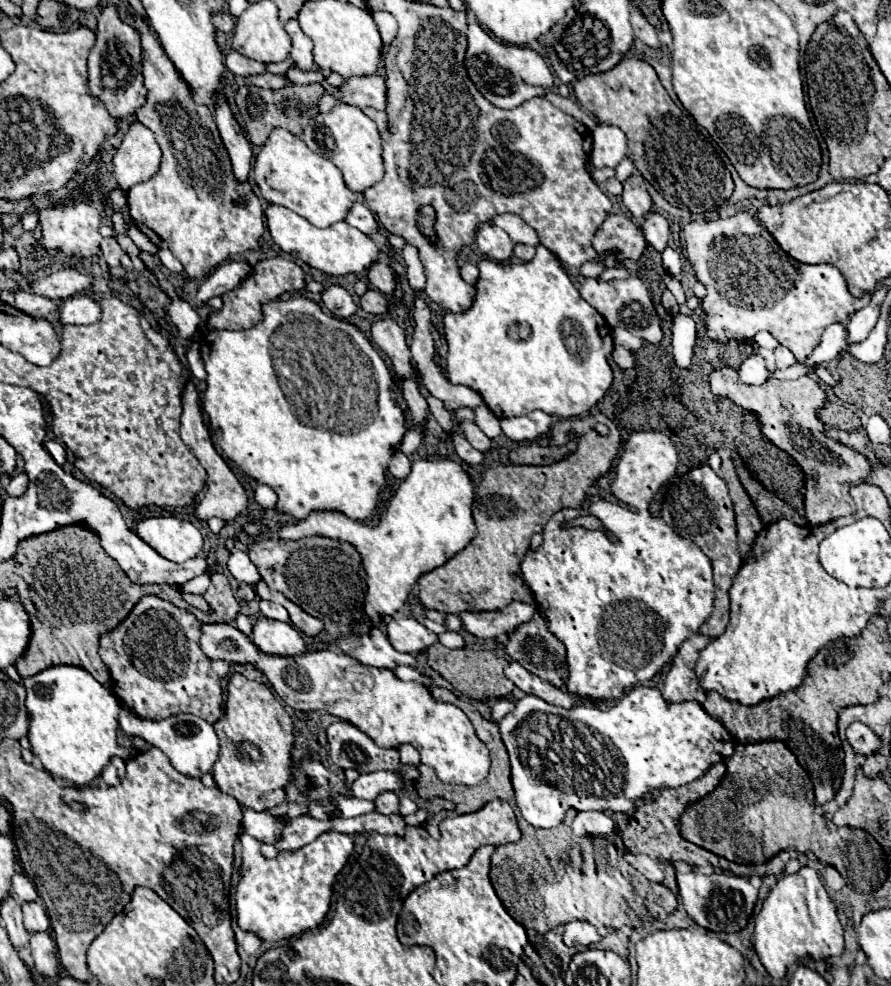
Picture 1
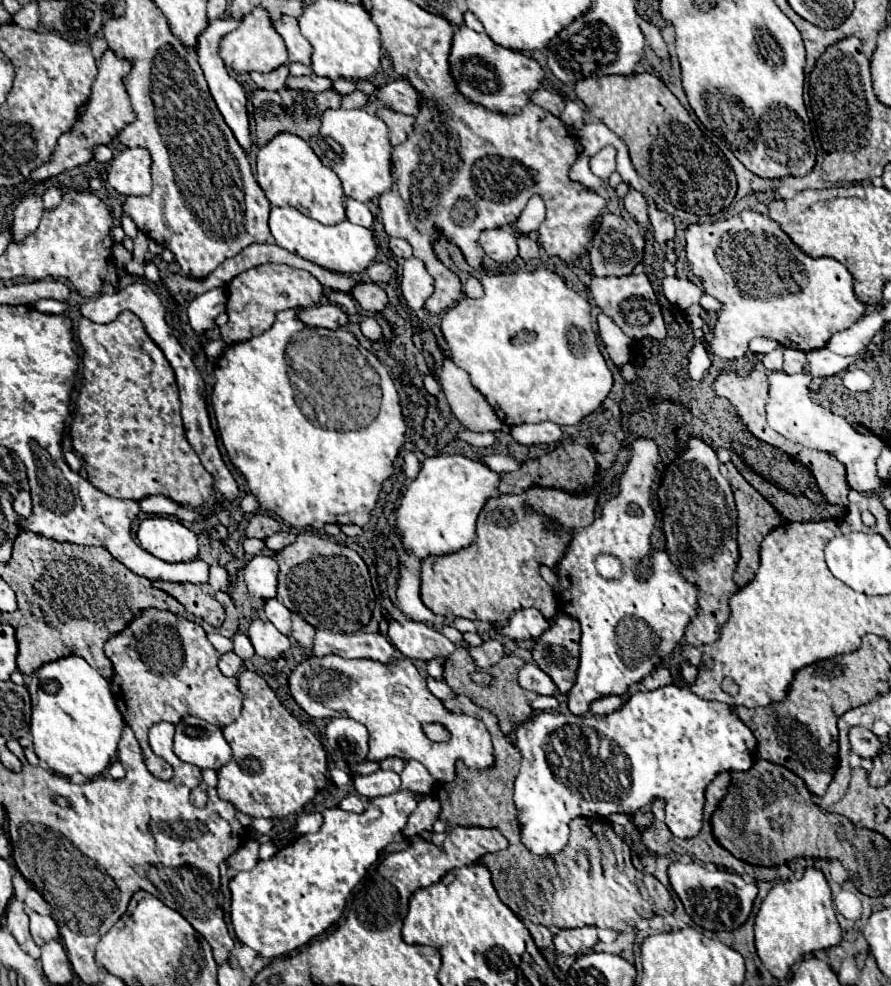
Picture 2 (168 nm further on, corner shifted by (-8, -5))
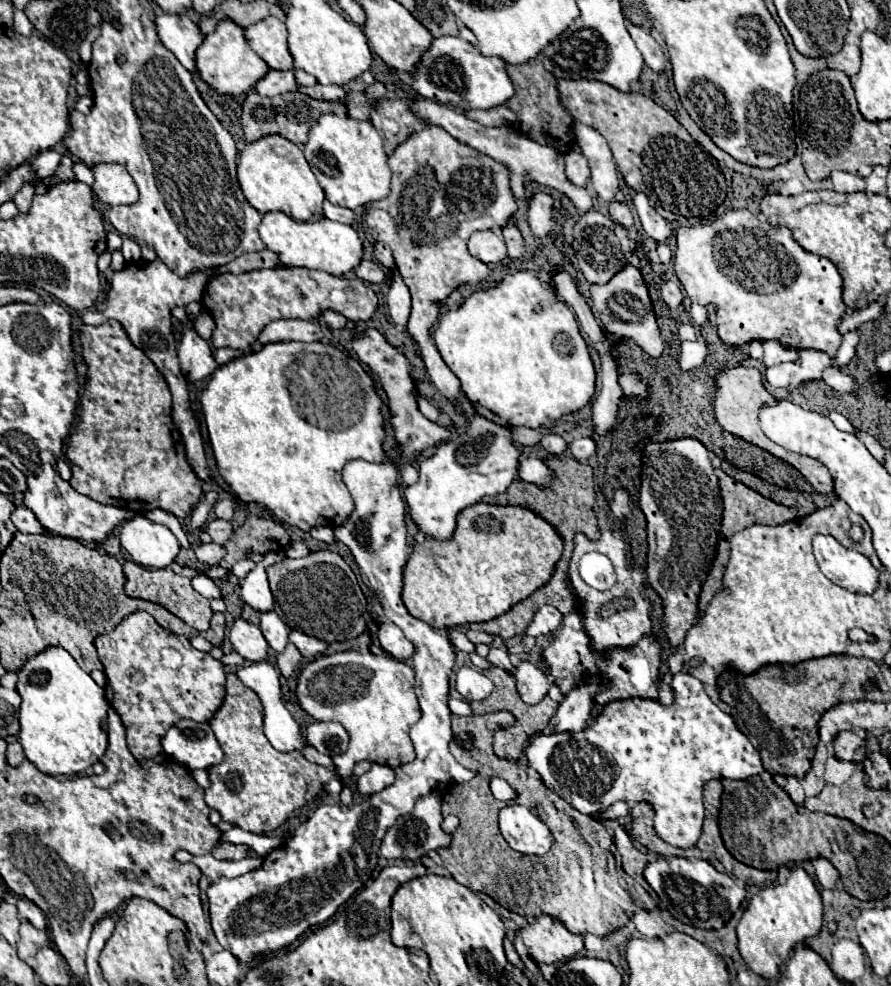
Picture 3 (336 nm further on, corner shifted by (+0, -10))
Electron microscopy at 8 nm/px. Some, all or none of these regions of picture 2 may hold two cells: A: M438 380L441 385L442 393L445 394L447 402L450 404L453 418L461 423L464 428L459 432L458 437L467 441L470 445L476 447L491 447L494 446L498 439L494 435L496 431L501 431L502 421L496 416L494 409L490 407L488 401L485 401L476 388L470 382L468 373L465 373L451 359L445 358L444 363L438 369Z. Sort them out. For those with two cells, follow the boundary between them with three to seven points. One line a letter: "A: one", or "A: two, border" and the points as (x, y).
A: two, border (464, 429), (473, 432), (485, 432), (487, 430), (493, 432)

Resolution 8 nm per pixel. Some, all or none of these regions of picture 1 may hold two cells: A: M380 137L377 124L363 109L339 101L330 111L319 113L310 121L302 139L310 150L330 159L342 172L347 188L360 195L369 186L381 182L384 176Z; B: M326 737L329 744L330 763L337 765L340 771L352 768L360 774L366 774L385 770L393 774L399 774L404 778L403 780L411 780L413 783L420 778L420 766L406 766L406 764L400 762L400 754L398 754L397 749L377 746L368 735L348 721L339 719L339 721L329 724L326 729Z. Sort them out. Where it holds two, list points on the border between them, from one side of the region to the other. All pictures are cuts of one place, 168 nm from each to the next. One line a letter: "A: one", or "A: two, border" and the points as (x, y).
A: one
B: one

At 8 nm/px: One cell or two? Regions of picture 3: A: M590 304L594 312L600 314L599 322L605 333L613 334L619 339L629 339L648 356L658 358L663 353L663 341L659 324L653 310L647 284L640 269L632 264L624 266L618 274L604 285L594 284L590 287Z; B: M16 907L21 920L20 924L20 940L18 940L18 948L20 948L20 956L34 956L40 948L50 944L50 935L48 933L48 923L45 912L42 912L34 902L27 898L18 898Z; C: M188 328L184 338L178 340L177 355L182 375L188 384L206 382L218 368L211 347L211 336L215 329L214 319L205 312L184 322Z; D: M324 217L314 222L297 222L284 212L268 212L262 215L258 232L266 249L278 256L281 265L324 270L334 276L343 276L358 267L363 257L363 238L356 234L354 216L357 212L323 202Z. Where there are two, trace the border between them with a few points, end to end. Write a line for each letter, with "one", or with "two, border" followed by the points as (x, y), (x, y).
A: one
B: two, border (24, 919), (27, 919), (36, 928), (47, 931)
C: two, border (192, 318), (193, 329), (209, 342)
D: two, border (324, 217), (339, 221), (353, 225)

